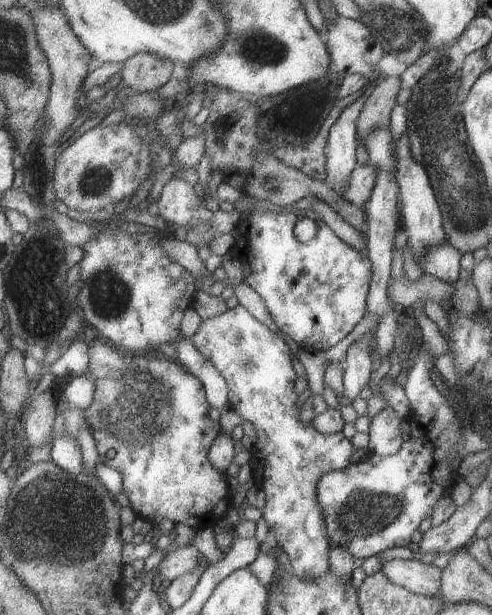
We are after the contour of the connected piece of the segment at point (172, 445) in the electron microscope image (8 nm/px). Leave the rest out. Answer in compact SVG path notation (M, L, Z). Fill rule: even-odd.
M89 326L84 328L82 337L89 341L89 365L81 377L89 378L95 385L93 401L83 410L85 421L92 429L100 460L121 473L122 492L127 495L134 513L139 519L155 521L166 518L174 524L191 526L196 530L214 528L230 511L235 492L234 482L229 476L221 471L217 473L209 461L210 447L222 429L207 401L203 383L181 363L177 365L165 359L164 353L133 353L117 348ZM127 367L135 367L133 375L125 373L125 377L121 377L121 371L127 371Z

